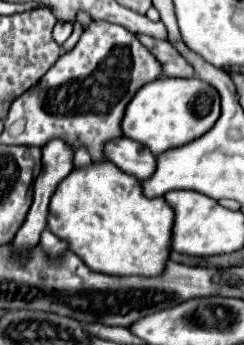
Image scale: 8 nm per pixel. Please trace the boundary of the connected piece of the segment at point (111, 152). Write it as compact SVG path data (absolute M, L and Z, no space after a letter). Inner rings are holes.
M118 138L106 144L106 156L112 164L128 174L134 174L140 182L148 180L148 176L156 172L156 156L130 138Z

